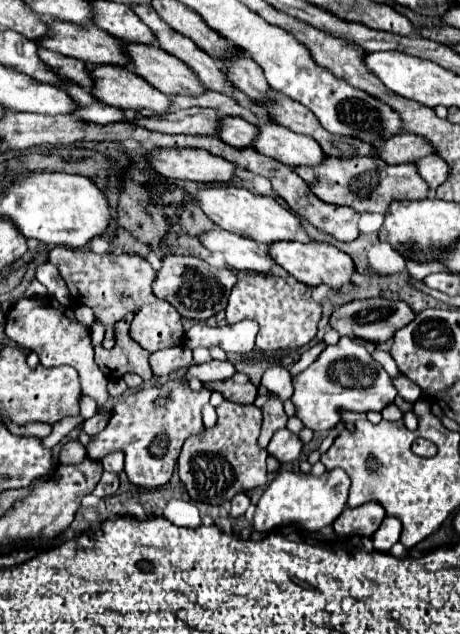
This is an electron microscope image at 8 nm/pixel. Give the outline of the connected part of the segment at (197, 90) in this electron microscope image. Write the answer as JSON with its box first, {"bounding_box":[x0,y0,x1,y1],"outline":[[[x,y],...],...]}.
{"bounding_box":[125,44,207,96],"outline":[[[125,44],[133,72],[167,96],[203,96],[207,88],[199,76],[179,58],[147,44]]]}

